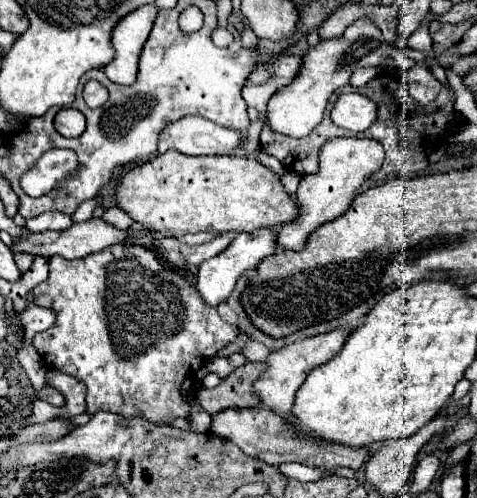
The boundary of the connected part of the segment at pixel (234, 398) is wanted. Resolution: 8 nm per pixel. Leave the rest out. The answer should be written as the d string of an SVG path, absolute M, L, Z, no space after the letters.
M246 362L228 374L216 388L200 388L196 396L202 396L202 406L214 416L228 408L250 408L258 404L252 384L266 366L262 362Z

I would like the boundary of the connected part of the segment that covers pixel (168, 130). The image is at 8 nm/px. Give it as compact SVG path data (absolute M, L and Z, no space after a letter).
M184 116L166 126L160 134L158 154L174 148L188 156L232 154L240 144L240 134L226 130L200 116Z

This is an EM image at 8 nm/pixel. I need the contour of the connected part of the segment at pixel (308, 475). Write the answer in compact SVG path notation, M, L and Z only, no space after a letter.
M296 462L283 463L279 466L279 470L285 477L294 478L301 482L314 482L326 474L318 468Z

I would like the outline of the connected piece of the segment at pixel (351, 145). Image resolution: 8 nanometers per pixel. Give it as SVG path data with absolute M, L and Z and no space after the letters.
M334 138L328 140L320 150L320 170L310 176L302 176L296 198L300 204L298 220L284 224L276 236L276 244L284 250L302 250L306 246L308 236L318 226L336 220L342 216L356 194L356 190L364 184L366 176L378 172L384 164L384 148L376 140L368 138Z

